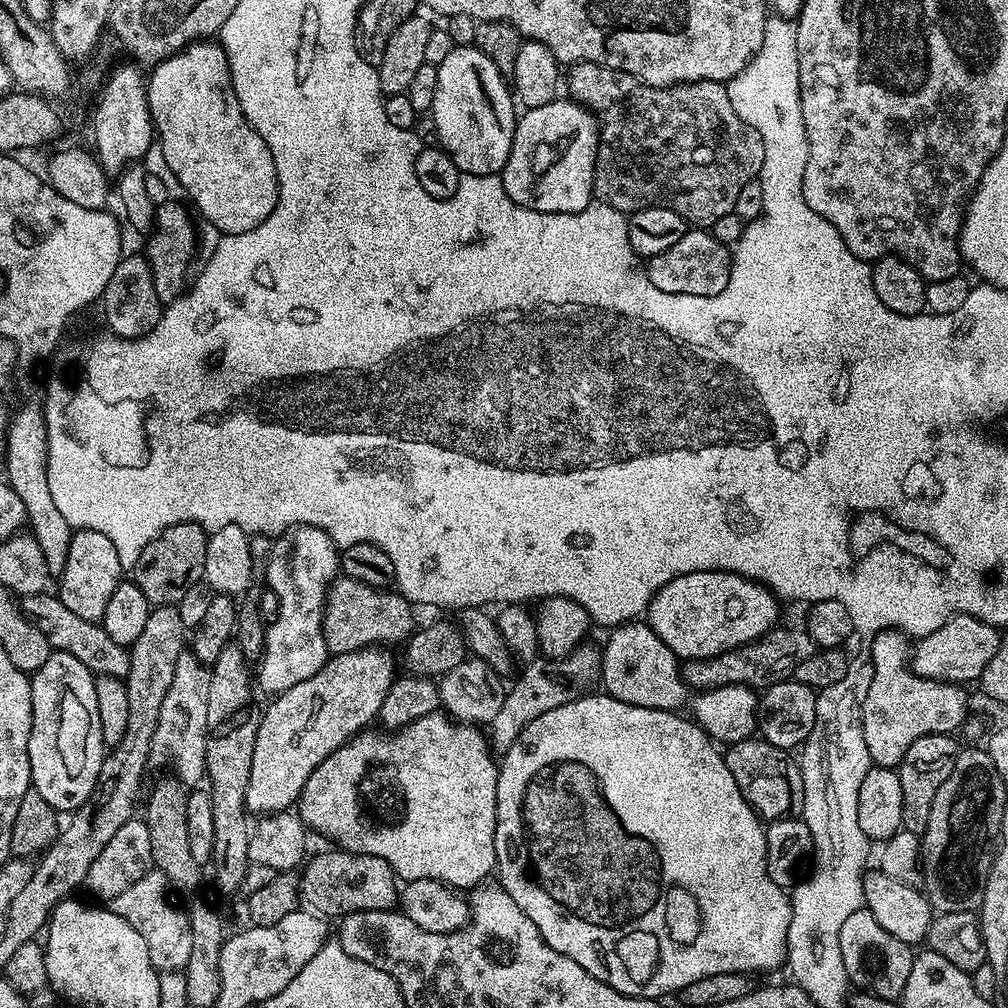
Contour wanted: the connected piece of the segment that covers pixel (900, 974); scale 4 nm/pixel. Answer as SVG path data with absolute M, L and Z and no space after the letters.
M867 910L850 914L842 925L842 934L838 934L838 942L842 946L842 962L846 962L846 974L859 991L894 1001L903 997L906 978L910 978L913 949L906 942L894 938L894 934L889 934L874 919L874 914Z

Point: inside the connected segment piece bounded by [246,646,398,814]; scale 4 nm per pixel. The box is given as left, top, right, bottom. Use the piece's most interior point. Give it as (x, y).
(302, 726)

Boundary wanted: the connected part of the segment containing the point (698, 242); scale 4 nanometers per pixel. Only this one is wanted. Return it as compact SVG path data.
M688 230L685 235L670 246L668 250L663 250L646 260L648 277L658 290L666 294L690 294L691 296L713 296L718 294L730 282L730 270L732 269L733 249L729 245L718 242L711 231L708 230Z

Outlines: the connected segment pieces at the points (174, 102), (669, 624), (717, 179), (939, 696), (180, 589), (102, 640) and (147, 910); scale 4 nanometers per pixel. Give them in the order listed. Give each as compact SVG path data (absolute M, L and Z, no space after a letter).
M205 38L197 43L188 45L182 51L174 53L170 58L166 58L162 63L155 65L151 72L152 77L150 75L147 77L146 87L148 89L148 109L152 115L152 126L155 135L158 137L158 143L162 148L163 157L167 165L184 188L184 196L187 199L192 199L196 203L197 209L195 208L195 211L197 213L200 211L209 220L207 223L223 235L233 236L234 234L242 234L246 230L254 230L260 227L260 223L271 214L276 205L278 185L276 183L276 171L274 170L274 158L270 154L264 139L253 130L248 119L242 114L242 106L238 102L238 94L234 94L230 66L223 46L219 42L213 42L211 39Z
M691 572L675 576L669 584L656 591L655 598L648 604L646 622L681 661L713 660L723 652L761 640L781 623L780 607L781 601L768 585L758 584L736 572Z
M574 64L571 65L569 74L566 76L566 88L569 88L571 99L578 104L583 104L589 112L596 117L597 124L600 125L600 145L596 151L596 165L594 166L594 182L592 183L593 197L599 203L614 206L614 210L625 214L633 214L640 208L654 207L660 205L669 208L687 221L692 226L710 226L722 218L722 214L730 214L734 211L738 202L738 193L746 182L757 179L762 170L764 161L764 143L754 130L754 126L744 124L742 118L730 106L730 94L727 87L718 80L695 80L689 84L672 84L668 88L655 88L646 82L639 80L634 74L626 74L620 68L607 68L601 64Z
M895 628L876 633L870 644L872 681L868 683L866 702L862 708L866 750L870 750L875 767L896 768L918 738L952 734L963 729L965 720L970 716L968 696L964 693L967 691L959 684L928 680L915 671L910 663L909 637Z
M175 524L158 534L138 554L138 562L130 570L130 580L146 594L149 605L176 606L180 599L204 579L206 546L209 533L199 524Z
M48 592L25 596L19 601L19 606L20 613L34 626L38 626L38 630L42 630L49 649L74 654L74 658L78 658L78 662L82 662L82 666L86 666L96 676L127 676L129 649L114 642L114 638L106 634L103 623L78 618L74 610L68 609L60 601L59 595Z
M152 868L129 889L108 902L111 913L117 919L130 922L130 926L145 939L150 960L160 972L181 971L188 964L193 938L187 913L182 908L173 907L168 898L169 886L160 869Z

